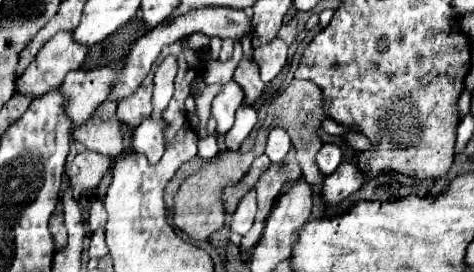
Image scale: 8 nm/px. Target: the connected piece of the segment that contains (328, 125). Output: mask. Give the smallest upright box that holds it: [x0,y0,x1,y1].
[321,118,357,135]

